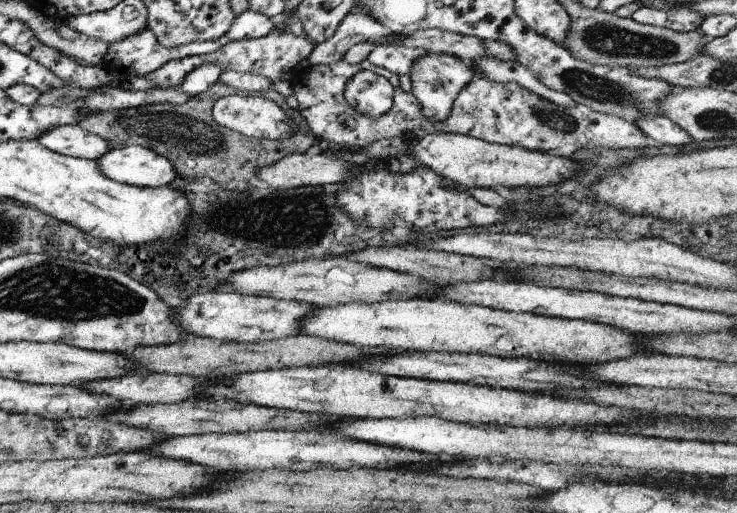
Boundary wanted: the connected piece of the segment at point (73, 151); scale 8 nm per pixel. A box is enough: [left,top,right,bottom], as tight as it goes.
[37,123,110,161]

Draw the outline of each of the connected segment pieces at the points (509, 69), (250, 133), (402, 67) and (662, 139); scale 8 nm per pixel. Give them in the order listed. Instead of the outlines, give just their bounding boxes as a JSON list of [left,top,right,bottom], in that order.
[[471,56,576,107],[212,94,297,140],[367,45,428,75],[636,115,693,146]]

